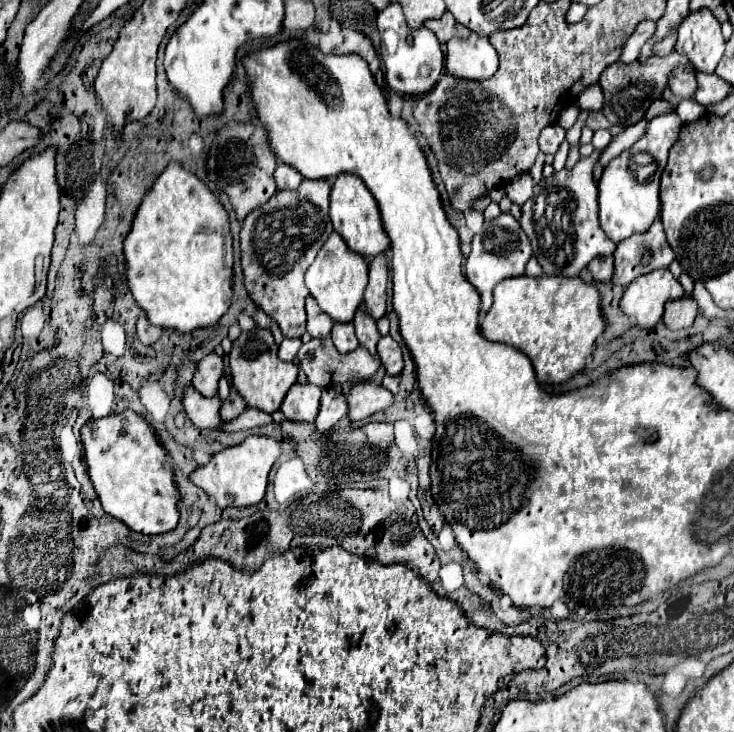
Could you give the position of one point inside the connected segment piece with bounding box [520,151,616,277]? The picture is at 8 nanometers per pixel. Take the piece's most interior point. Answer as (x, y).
(572, 196)

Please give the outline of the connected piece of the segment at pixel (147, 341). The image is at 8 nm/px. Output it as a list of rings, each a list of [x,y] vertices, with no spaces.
[[[142,315],[138,319],[138,339],[144,343],[144,345],[154,345],[160,337],[162,337],[162,329],[160,327],[154,327],[148,323],[148,319]]]

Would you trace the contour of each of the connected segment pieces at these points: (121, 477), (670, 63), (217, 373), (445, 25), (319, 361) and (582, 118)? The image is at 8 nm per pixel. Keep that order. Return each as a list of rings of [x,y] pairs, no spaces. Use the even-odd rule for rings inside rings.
[[[122,411],[100,421],[90,421],[82,427],[82,443],[88,475],[108,515],[142,535],[160,535],[176,529],[180,493],[174,471],[156,433],[140,415]]]
[[[672,51],[666,57],[650,57],[644,65],[622,65],[622,63],[614,63],[610,67],[606,67],[600,75],[600,85],[606,97],[606,105],[604,105],[604,115],[608,117],[610,123],[620,123],[620,125],[632,125],[638,123],[642,119],[642,115],[646,113],[648,105],[652,103],[652,95],[660,97],[664,87],[668,85],[668,77],[676,67],[690,67],[688,59],[676,51]]]
[[[210,353],[200,361],[192,385],[204,397],[214,397],[214,395],[218,395],[218,383],[220,383],[222,375],[224,375],[222,359],[216,353]]]
[[[448,11],[442,15],[442,19],[432,19],[432,21],[426,21],[426,23],[424,23],[424,27],[428,27],[430,31],[434,31],[434,35],[438,37],[438,41],[440,41],[440,43],[450,41],[452,37],[466,39],[466,37],[468,37],[468,33],[470,33],[468,29],[460,27]]]
[[[330,337],[324,339],[312,339],[310,343],[304,343],[296,355],[300,367],[304,369],[308,383],[314,383],[318,387],[328,387],[328,385],[342,385],[342,383],[362,383],[370,381],[372,375],[378,373],[380,361],[378,357],[370,355],[370,351],[364,351],[364,347],[358,347],[352,353],[340,353],[336,351],[334,343]]]
[[[580,110],[580,115],[576,124],[566,132],[566,140],[570,147],[580,145],[581,130],[585,126],[586,120],[590,112],[588,110]]]

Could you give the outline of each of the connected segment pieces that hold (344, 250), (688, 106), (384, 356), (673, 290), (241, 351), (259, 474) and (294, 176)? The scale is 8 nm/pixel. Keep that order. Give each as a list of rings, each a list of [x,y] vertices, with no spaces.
[[[336,233],[328,237],[316,261],[306,271],[306,287],[310,295],[316,299],[320,309],[332,317],[334,323],[350,323],[354,319],[354,313],[362,303],[366,283],[368,283],[368,263],[360,255],[354,255],[344,243],[344,239]]]
[[[688,99],[688,101],[682,101],[682,103],[678,105],[676,113],[680,115],[682,123],[692,123],[692,121],[700,119],[700,117],[706,113],[706,107],[700,105],[700,103],[696,103],[694,99]]]
[[[390,335],[380,339],[378,355],[380,355],[380,361],[388,375],[400,375],[400,371],[404,369],[404,359],[402,359],[402,351],[400,351],[398,343]]]
[[[656,269],[652,273],[634,279],[622,295],[620,307],[640,327],[654,327],[662,321],[664,303],[668,299],[682,299],[684,289],[672,277],[668,269]]]
[[[256,327],[252,333],[242,333],[234,343],[228,355],[232,383],[240,391],[242,399],[264,413],[274,413],[280,409],[288,389],[298,379],[298,365],[294,361],[282,361],[278,357],[278,345],[268,329]]]
[[[248,437],[240,445],[216,453],[208,465],[202,465],[192,473],[190,481],[202,491],[206,491],[216,501],[218,507],[244,509],[258,505],[264,499],[268,487],[268,473],[278,459],[280,459],[278,441],[274,441],[272,437]]]
[[[278,163],[274,171],[274,179],[278,189],[288,189],[288,191],[296,191],[296,187],[300,187],[302,183],[302,175],[294,167],[288,167],[286,163]]]

